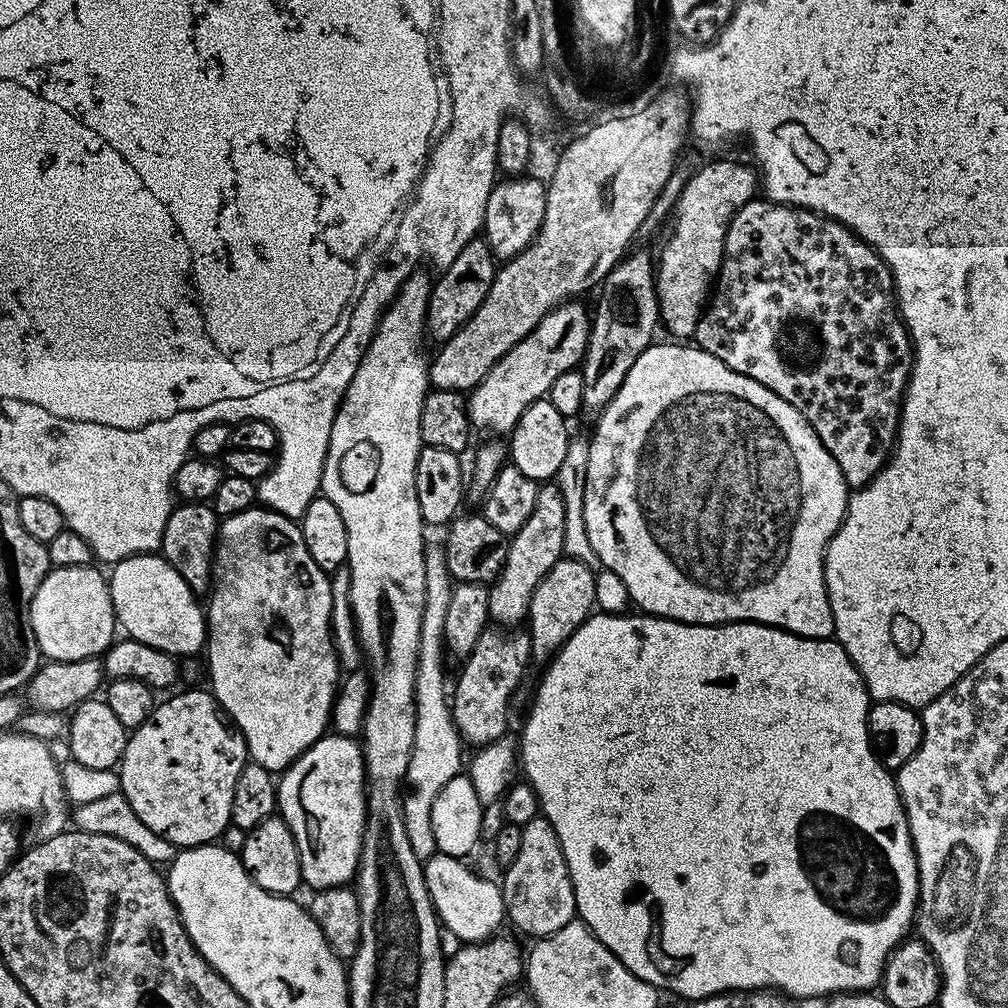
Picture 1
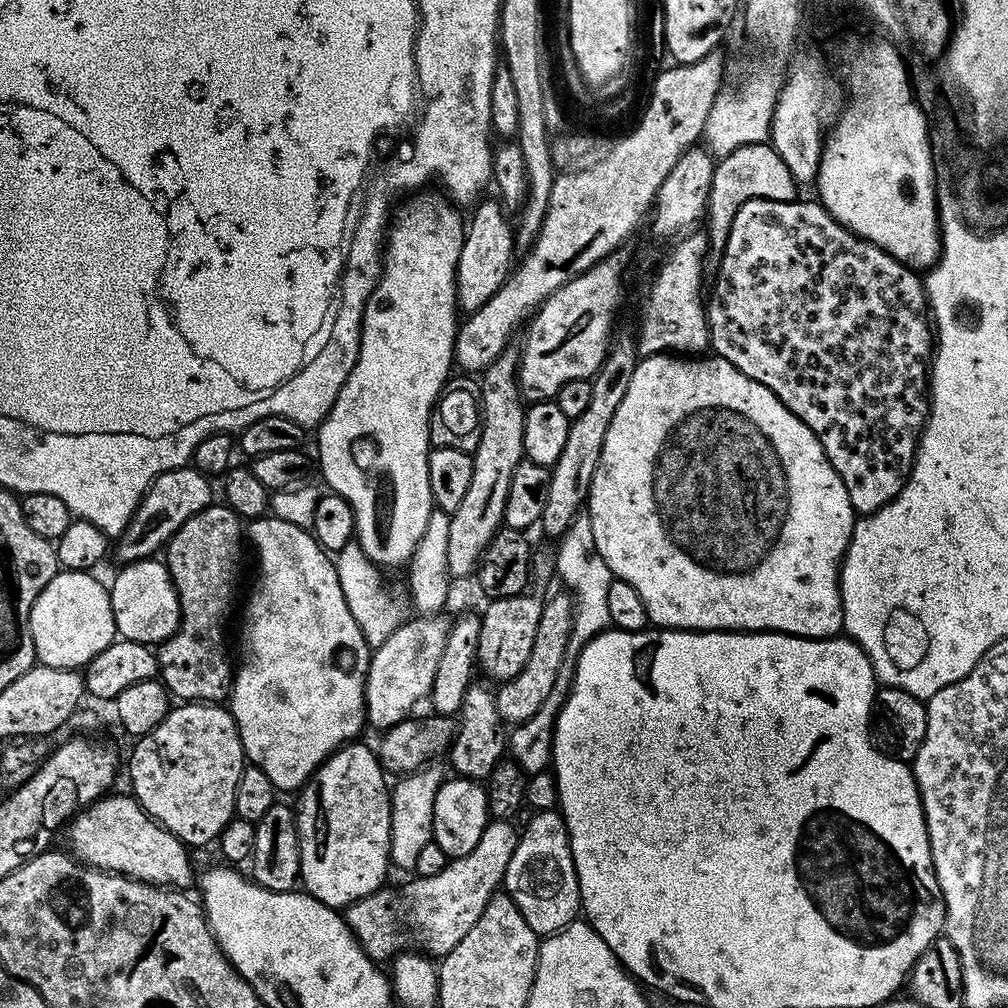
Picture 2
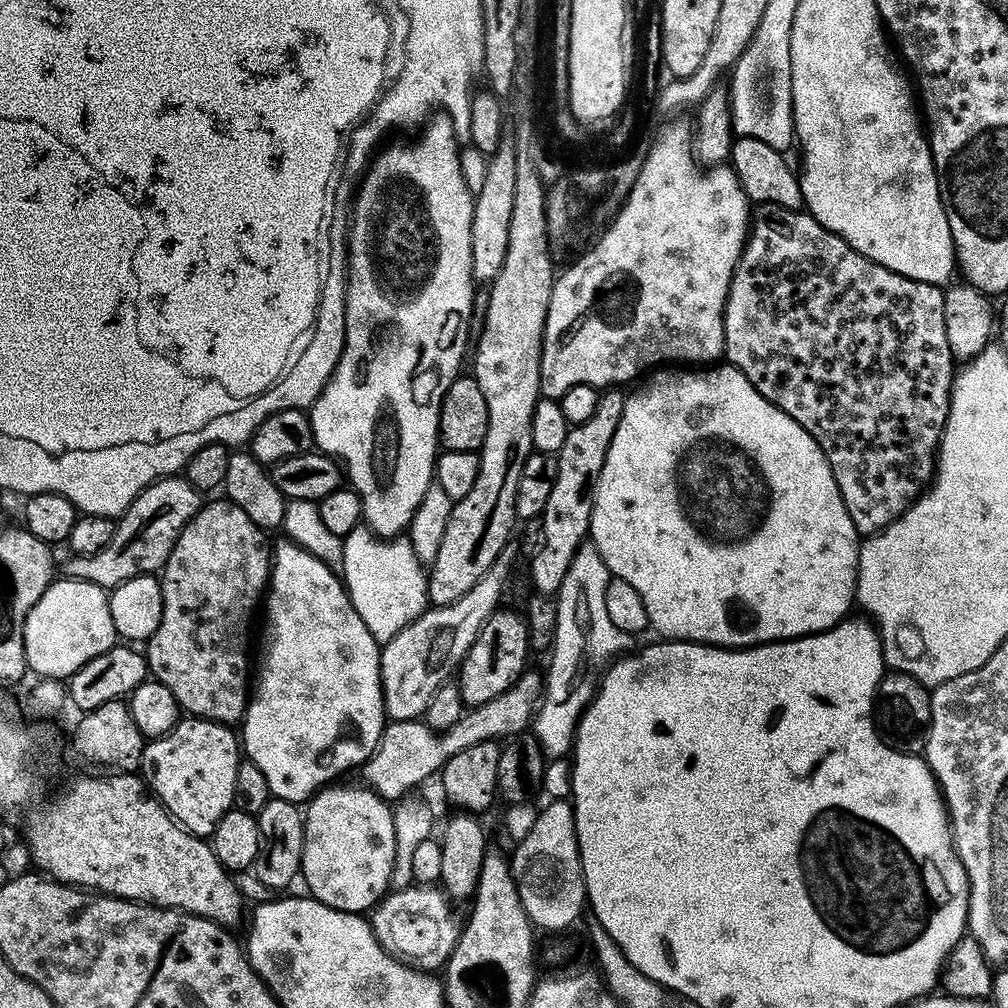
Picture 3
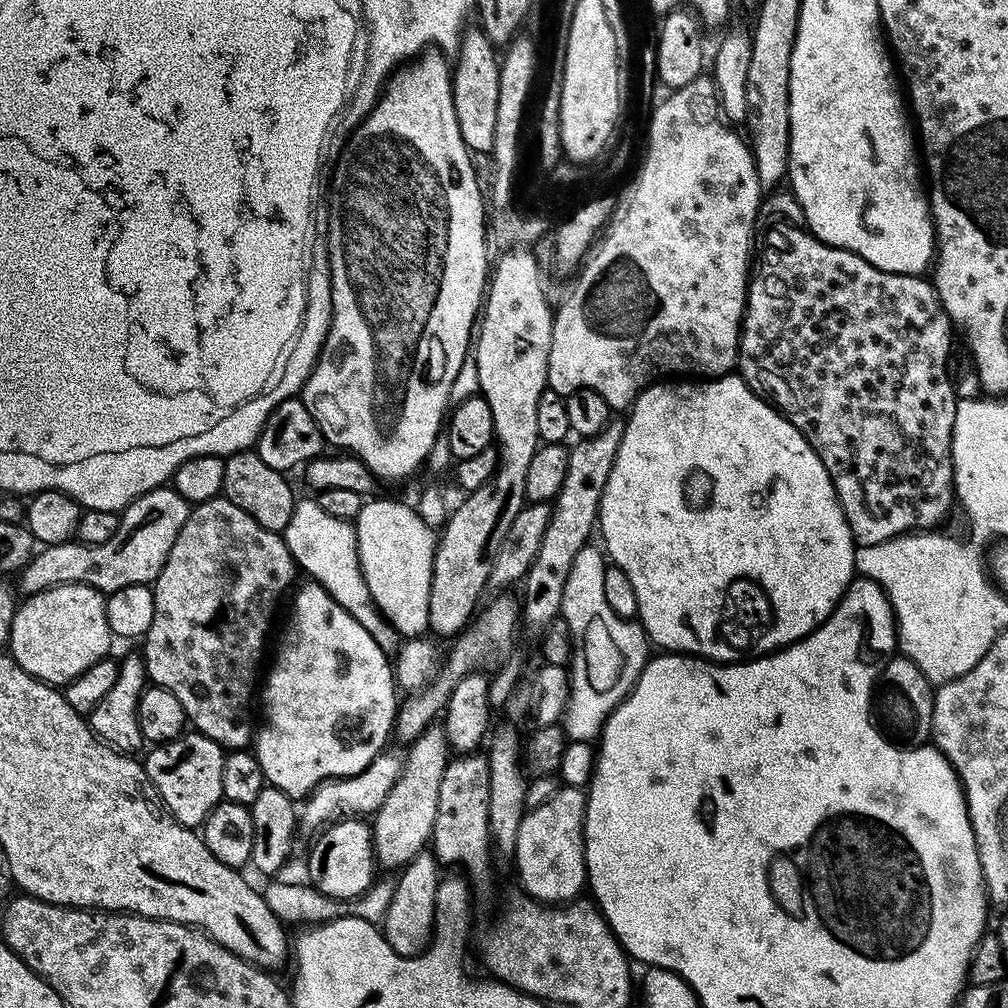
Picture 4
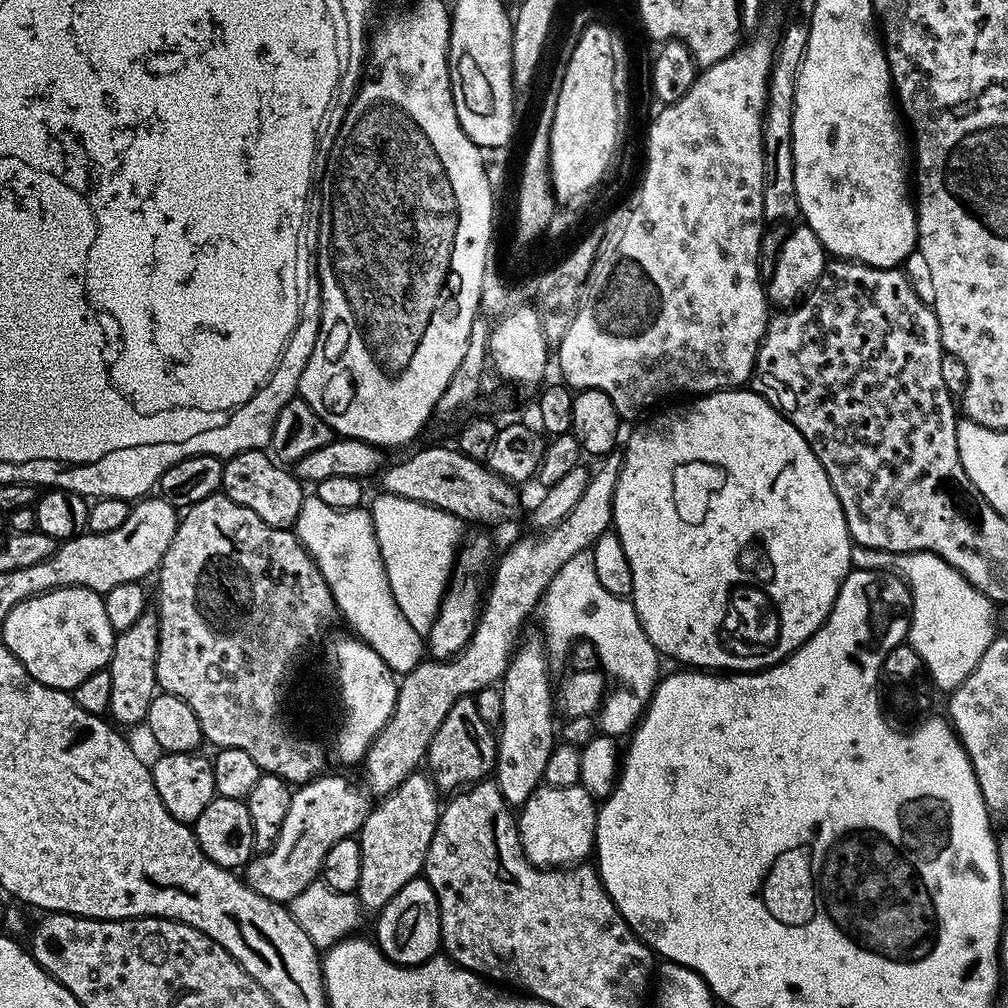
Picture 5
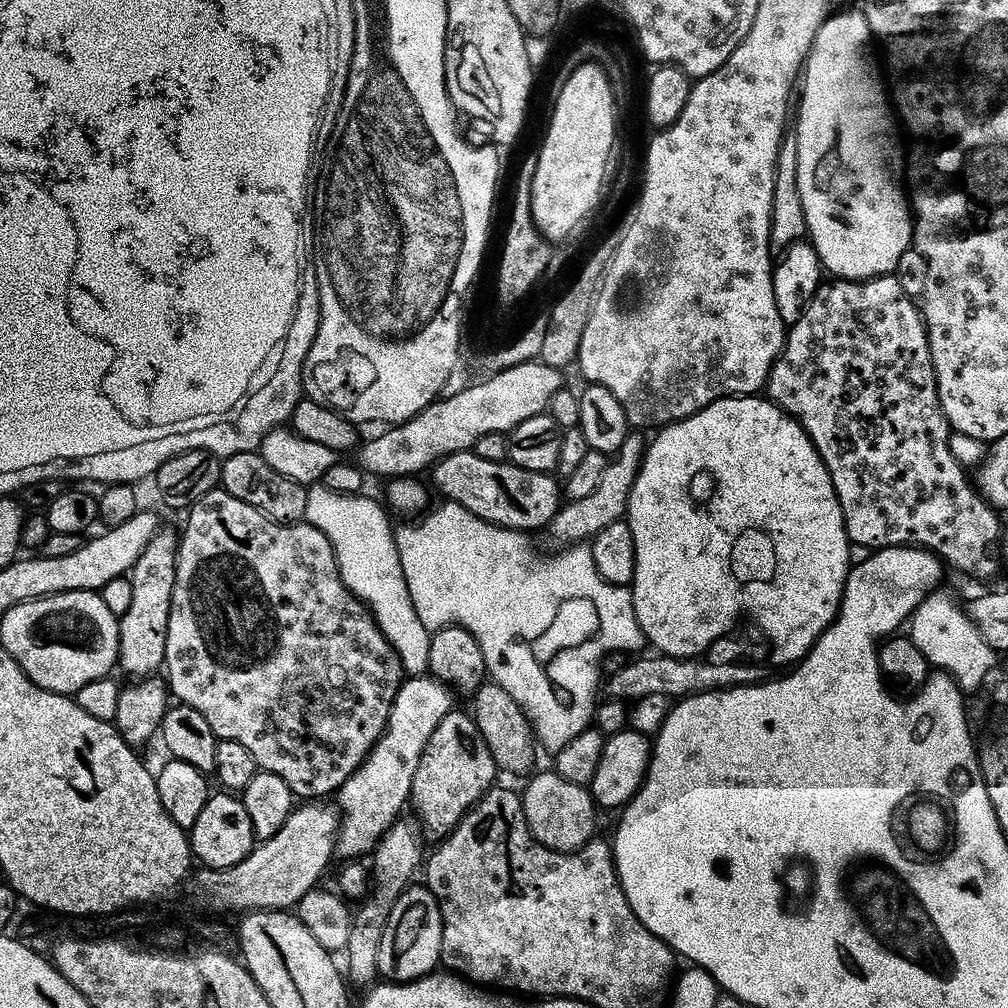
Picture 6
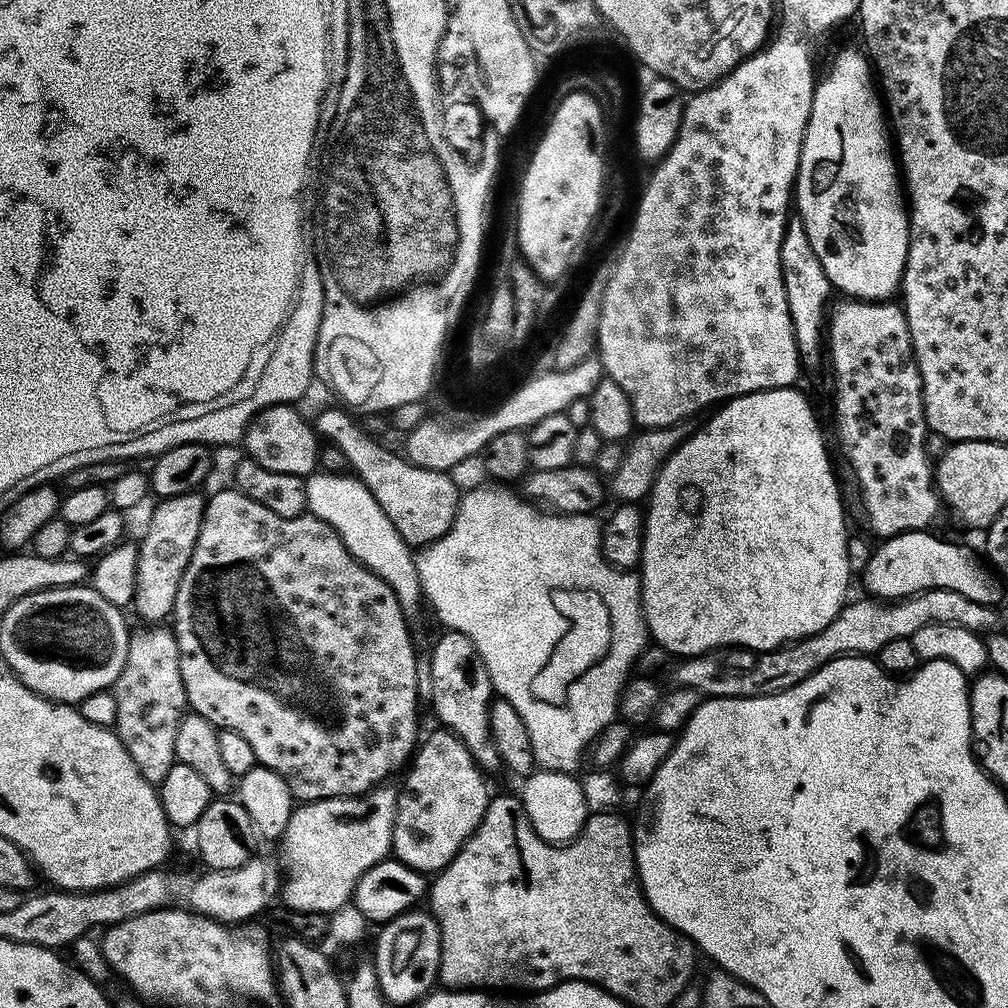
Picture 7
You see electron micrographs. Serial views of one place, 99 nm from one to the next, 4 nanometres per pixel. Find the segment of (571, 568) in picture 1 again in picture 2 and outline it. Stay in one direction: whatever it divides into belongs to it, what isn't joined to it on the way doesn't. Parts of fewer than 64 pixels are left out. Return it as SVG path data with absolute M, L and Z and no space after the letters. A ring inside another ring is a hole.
M566 592L556 594L544 603L542 616L538 620L538 629L535 630L533 649L525 666L519 674L510 680L503 681L495 691L496 709L498 714L507 725L515 726L541 709L543 702L550 696L551 690L562 674L564 658L568 656L569 638L572 636L573 610L571 595Z

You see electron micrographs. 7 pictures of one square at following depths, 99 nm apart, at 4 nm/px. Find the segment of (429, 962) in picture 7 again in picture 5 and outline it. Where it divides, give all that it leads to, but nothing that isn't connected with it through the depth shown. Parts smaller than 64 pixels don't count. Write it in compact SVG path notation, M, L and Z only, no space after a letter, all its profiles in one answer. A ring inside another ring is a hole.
M417 878L406 882L406 886L402 886L402 890L394 894L394 898L390 898L390 902L378 913L375 920L375 943L395 964L424 964L441 951L440 907L428 880Z

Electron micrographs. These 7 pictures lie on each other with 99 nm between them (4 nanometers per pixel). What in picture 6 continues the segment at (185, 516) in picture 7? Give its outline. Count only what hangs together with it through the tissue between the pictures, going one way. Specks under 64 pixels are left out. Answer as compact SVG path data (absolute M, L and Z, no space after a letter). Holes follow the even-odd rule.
M161 527L146 544L146 550L134 562L130 579L133 590L130 606L118 616L120 637L118 638L119 671L124 671L128 678L148 678L159 673L164 667L166 654L166 626L170 622L170 606L174 594L176 577L176 559L180 537L177 529Z

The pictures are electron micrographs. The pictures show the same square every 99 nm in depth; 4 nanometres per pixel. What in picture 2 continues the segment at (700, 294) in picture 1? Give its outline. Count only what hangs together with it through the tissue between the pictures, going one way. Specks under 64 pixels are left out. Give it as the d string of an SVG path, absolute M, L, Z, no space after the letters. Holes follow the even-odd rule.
M771 143L751 144L750 146L738 146L734 154L726 154L716 160L714 178L708 195L708 207L706 209L706 235L710 241L713 253L719 254L724 250L724 243L728 237L728 231L732 225L734 214L746 202L751 200L773 200L774 202L786 202L797 199L797 180L792 177L790 170L782 158L776 153Z

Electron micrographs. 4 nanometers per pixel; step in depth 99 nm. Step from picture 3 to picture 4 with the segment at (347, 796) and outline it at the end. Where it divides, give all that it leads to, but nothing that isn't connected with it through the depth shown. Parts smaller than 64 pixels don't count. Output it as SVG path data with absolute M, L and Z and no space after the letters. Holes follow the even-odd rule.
M363 819L337 820L327 825L316 838L316 845L308 856L307 879L313 887L332 899L352 900L373 885L378 865L372 848L372 830Z

